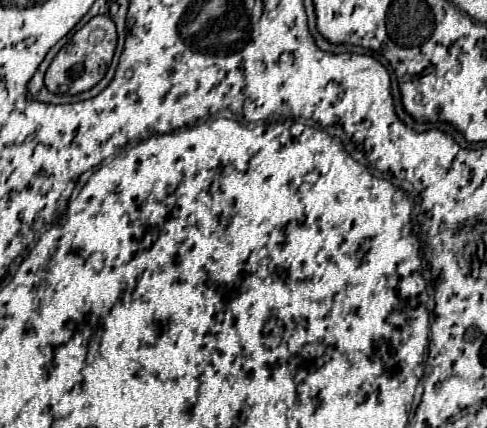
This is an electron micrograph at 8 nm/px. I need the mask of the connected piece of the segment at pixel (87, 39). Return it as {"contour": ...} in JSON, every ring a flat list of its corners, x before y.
{"contour":[[109,16,91,18,81,30,77,30,73,40,59,50,59,54,55,56,45,74,45,86,49,88,49,92,59,94,81,94,91,90,105,76,107,66,113,60,115,48,117,48,115,22]]}

